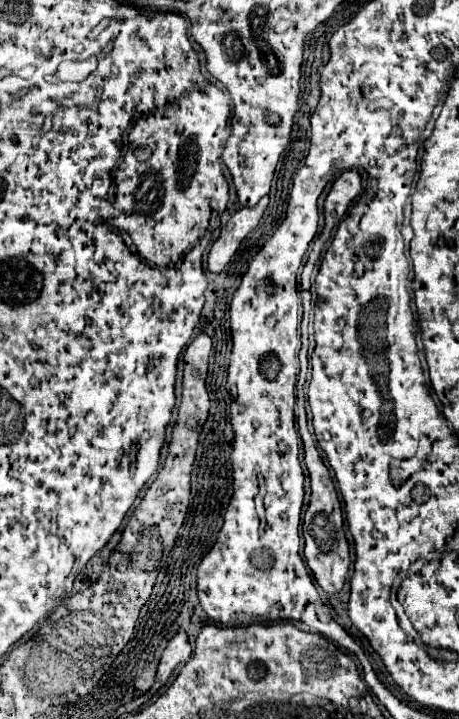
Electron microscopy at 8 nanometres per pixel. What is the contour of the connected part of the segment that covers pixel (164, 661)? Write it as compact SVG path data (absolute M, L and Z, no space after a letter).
M178 629L174 633L174 637L168 641L162 657L160 657L160 663L158 663L158 671L156 671L156 683L154 687L146 693L148 699L154 697L154 693L168 681L168 677L172 675L172 671L176 669L176 665L180 665L182 661L188 661L192 655L192 647L188 643L188 636L182 629Z

